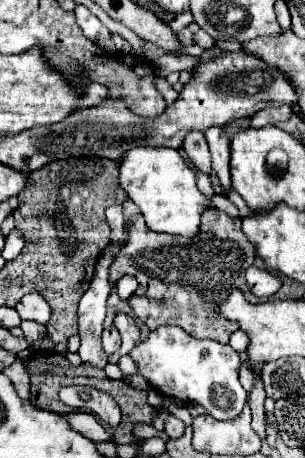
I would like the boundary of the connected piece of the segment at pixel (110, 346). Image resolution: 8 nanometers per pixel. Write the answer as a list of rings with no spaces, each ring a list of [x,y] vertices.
[[[116,327],[104,329],[104,333],[102,333],[102,347],[104,347],[104,351],[108,355],[118,351],[118,347],[120,347],[120,333],[116,331]]]

